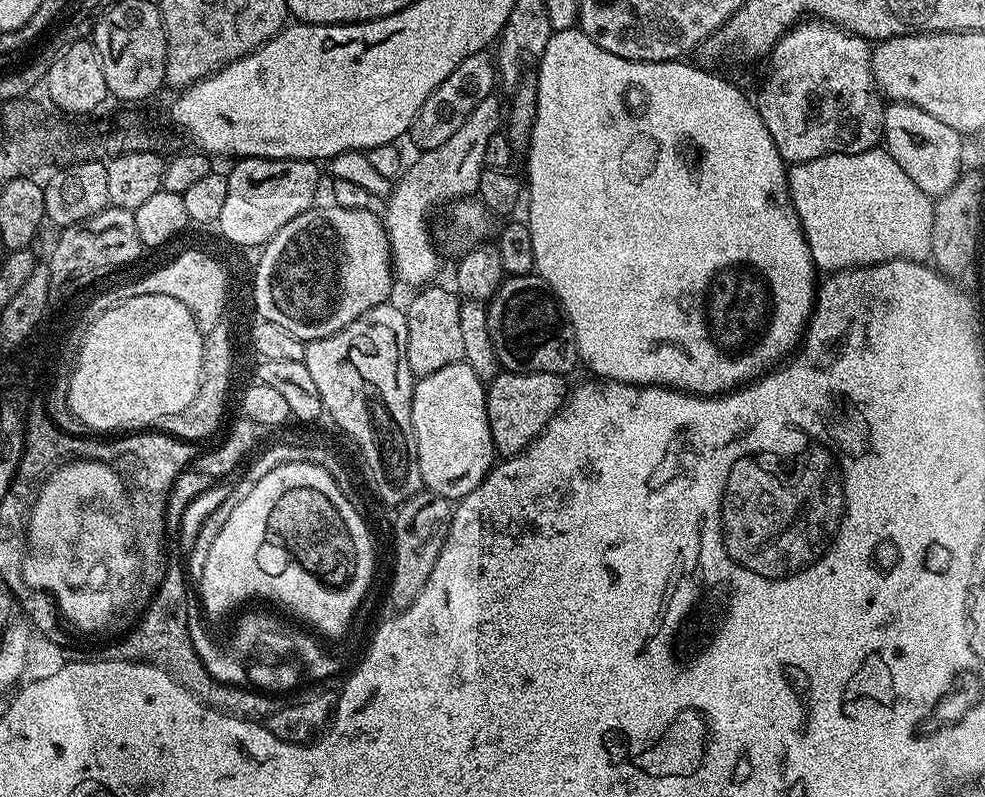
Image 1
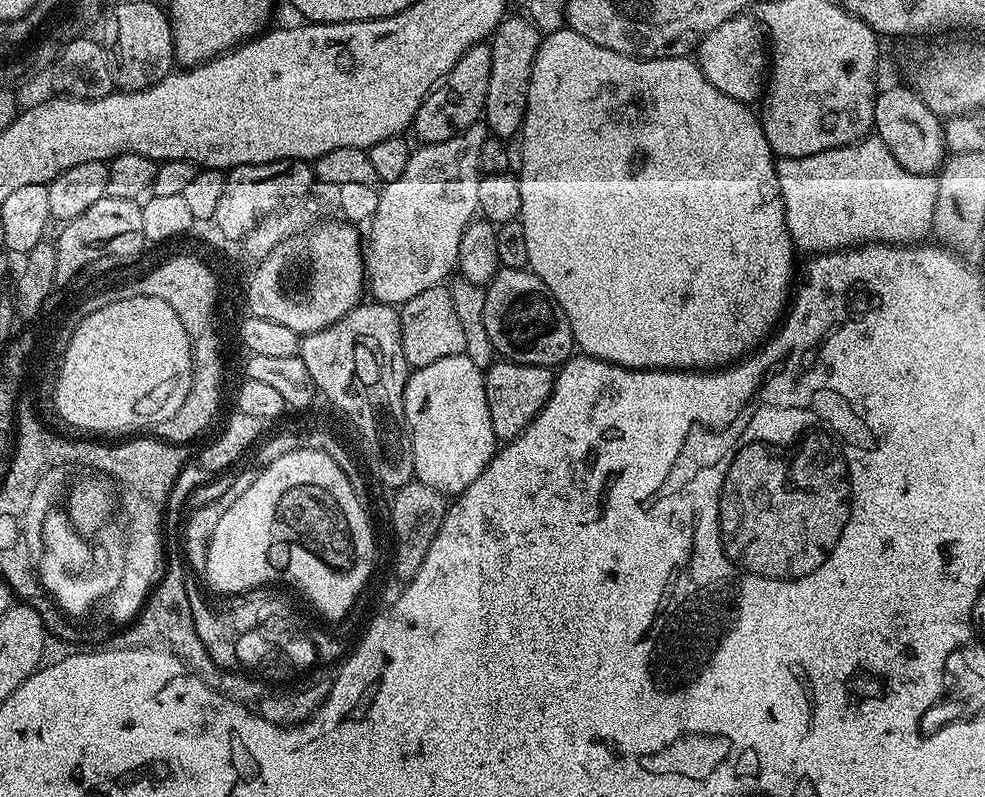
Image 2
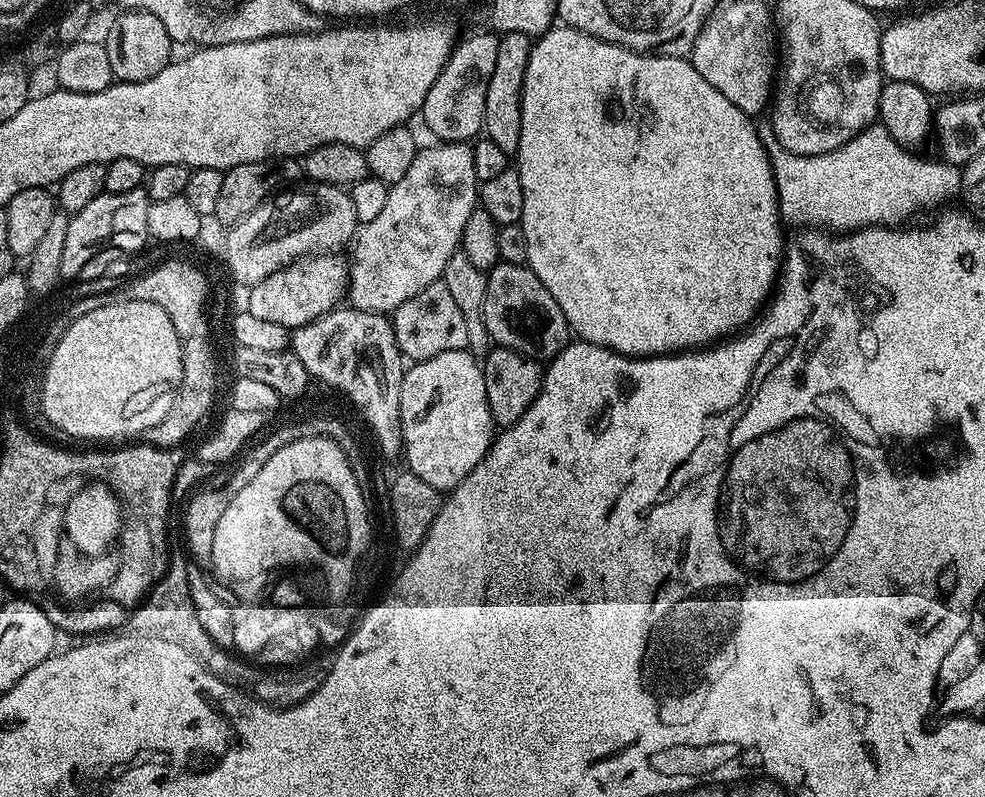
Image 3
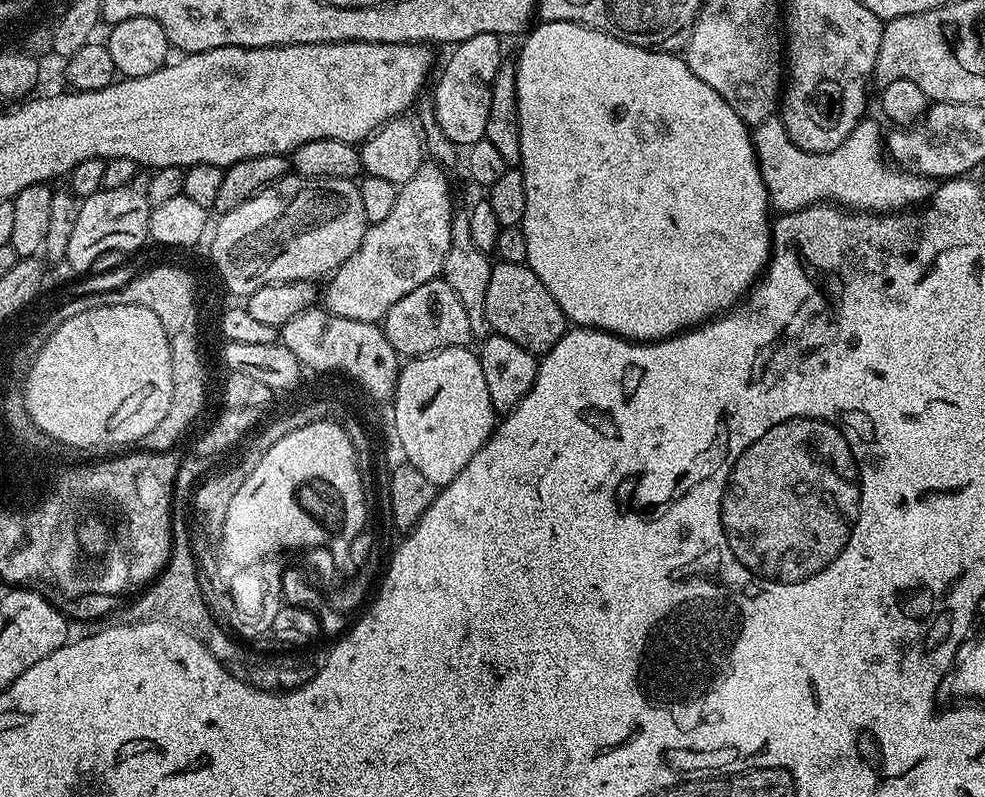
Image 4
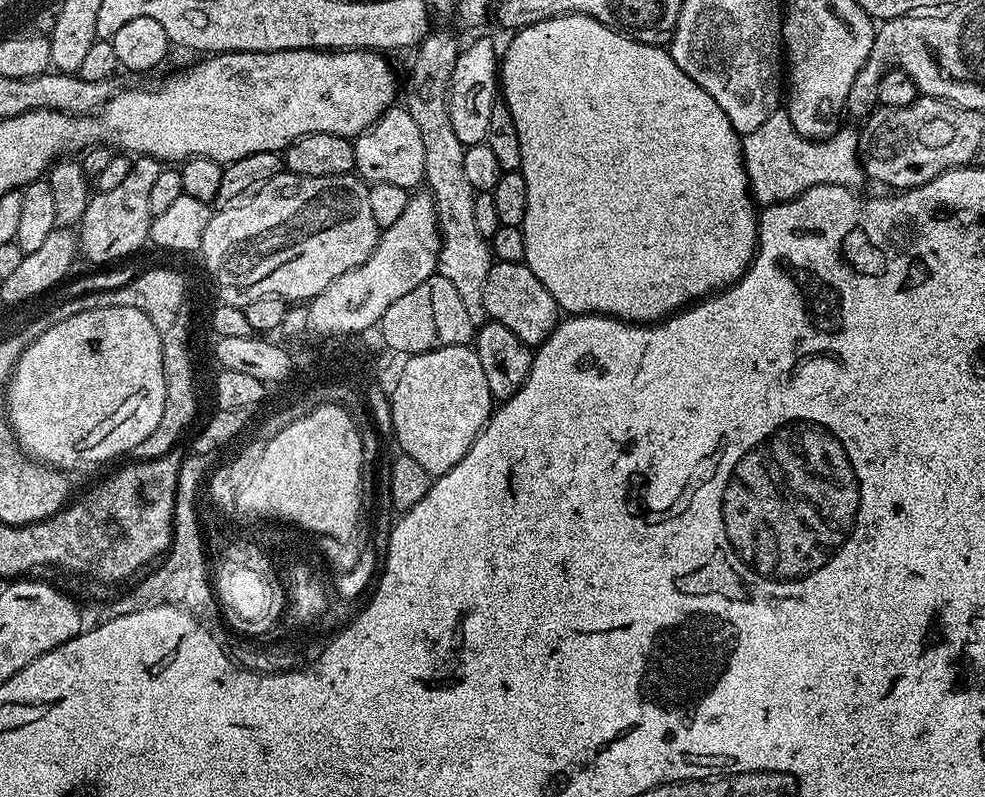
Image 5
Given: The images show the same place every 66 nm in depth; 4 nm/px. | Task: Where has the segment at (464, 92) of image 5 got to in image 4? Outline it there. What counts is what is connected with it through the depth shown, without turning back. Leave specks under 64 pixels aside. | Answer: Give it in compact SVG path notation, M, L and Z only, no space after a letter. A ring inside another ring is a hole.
M485 32L474 34L474 38L466 38L451 49L452 57L445 62L436 80L436 90L433 98L430 98L432 112L446 138L458 146L467 146L484 139L494 74L498 74L502 63L500 44L501 37Z

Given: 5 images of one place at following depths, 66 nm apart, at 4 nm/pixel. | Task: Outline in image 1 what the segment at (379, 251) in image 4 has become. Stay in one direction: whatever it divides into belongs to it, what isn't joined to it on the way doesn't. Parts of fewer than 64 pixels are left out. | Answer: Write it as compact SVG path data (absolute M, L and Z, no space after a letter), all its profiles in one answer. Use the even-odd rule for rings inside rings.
M495 95L482 98L447 142L442 142L429 152L420 152L417 160L405 167L402 175L393 183L392 192L386 197L388 204L382 211L384 233L388 236L388 251L392 254L392 267L397 281L424 286L436 276L440 268L440 256L434 243L434 232L428 228L428 215L435 204L447 205L471 197L476 192L480 176L484 173L486 146L490 138L502 128L502 104Z

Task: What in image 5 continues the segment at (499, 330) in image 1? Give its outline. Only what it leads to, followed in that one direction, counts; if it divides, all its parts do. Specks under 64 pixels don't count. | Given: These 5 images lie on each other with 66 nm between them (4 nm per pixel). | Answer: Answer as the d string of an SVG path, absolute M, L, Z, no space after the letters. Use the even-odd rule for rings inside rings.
M514 262L493 263L490 274L486 274L486 290L482 290L482 302L488 320L496 320L506 330L518 334L518 338L529 346L539 346L550 338L562 319L562 309L550 298L550 290L534 278L528 265Z

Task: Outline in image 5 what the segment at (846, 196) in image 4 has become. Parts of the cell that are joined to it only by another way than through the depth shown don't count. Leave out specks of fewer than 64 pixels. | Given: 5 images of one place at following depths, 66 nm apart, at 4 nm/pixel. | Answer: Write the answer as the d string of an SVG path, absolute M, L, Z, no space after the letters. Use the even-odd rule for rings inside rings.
M777 110L749 136L743 137L744 173L748 176L750 195L757 205L793 200L819 184L837 184L859 189L866 175L860 163L860 134L854 127L841 127L827 140L807 140L794 130L790 114Z

